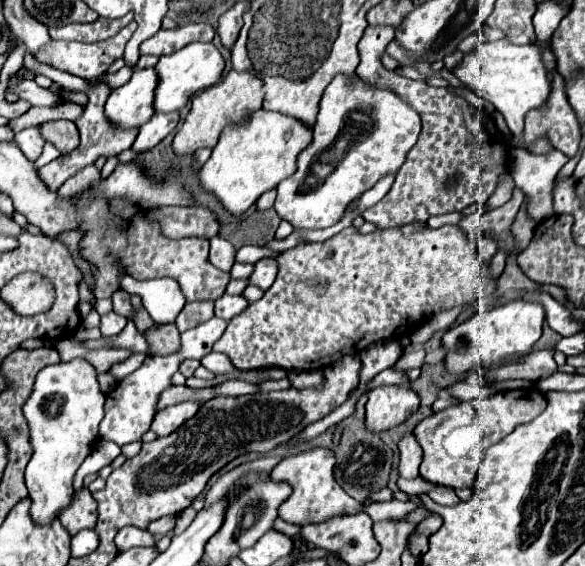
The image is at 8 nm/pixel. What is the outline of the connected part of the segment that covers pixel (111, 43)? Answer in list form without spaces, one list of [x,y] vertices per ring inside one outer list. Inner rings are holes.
[[[131,21],[127,27],[123,27],[117,35],[105,39],[105,41],[99,41],[99,43],[79,43],[79,41],[51,41],[49,47],[43,49],[43,53],[37,53],[37,59],[43,61],[43,63],[49,63],[53,67],[59,67],[61,71],[67,71],[67,73],[73,73],[77,77],[83,77],[83,79],[95,79],[99,75],[103,75],[111,65],[113,61],[121,59],[123,57],[123,51],[125,51],[125,45],[127,41],[131,39],[131,35],[135,33],[137,29],[137,23]]]

